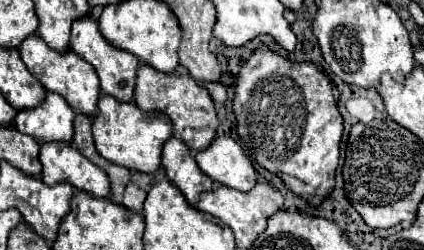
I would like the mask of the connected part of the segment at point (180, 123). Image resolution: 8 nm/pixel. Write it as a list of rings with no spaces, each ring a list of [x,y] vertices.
[[[141,65],[137,71],[135,85],[135,103],[141,111],[163,111],[175,129],[175,137],[179,137],[189,149],[201,151],[209,147],[209,143],[217,135],[219,119],[215,111],[215,103],[207,89],[199,85],[189,75],[165,75],[149,65]]]

